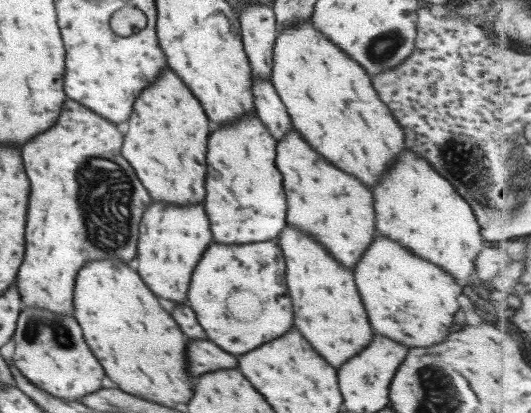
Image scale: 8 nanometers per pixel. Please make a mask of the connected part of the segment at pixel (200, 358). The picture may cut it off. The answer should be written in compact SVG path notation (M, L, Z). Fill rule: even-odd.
M188 342L186 356L190 362L190 374L200 376L212 370L232 370L236 368L236 358L214 346L212 342Z

